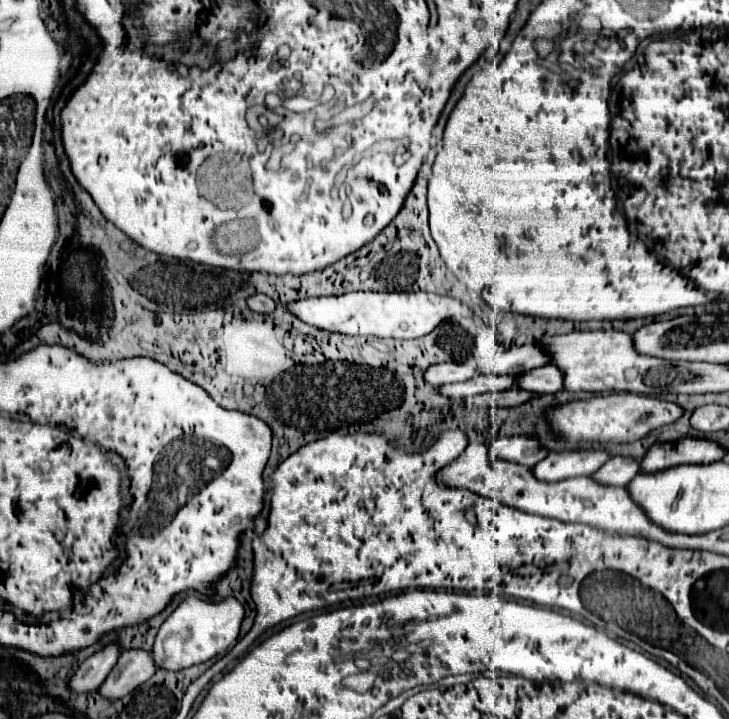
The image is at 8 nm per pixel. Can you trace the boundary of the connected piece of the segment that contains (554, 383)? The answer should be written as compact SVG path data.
M556 365L538 367L530 373L522 373L522 383L518 383L518 389L536 393L558 393L564 389L564 373Z

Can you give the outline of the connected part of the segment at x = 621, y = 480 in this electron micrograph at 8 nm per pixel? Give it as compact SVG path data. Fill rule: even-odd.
M612 457L594 473L598 483L606 485L628 485L640 473L640 463L632 457Z

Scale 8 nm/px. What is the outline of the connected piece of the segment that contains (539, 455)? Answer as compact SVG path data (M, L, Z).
M512 435L504 439L496 439L490 449L490 457L500 457L504 461L522 463L534 467L548 455L544 447L540 447L538 437L534 435Z

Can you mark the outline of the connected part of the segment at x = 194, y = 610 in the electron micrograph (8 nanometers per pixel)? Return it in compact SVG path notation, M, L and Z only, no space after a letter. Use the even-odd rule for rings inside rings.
M190 595L182 599L182 603L174 609L174 613L170 613L166 621L162 623L156 635L152 657L158 667L172 669L172 671L204 663L220 655L222 651L230 649L236 643L240 635L242 619L244 619L244 607L234 597L226 597L220 601L208 601L198 595Z

